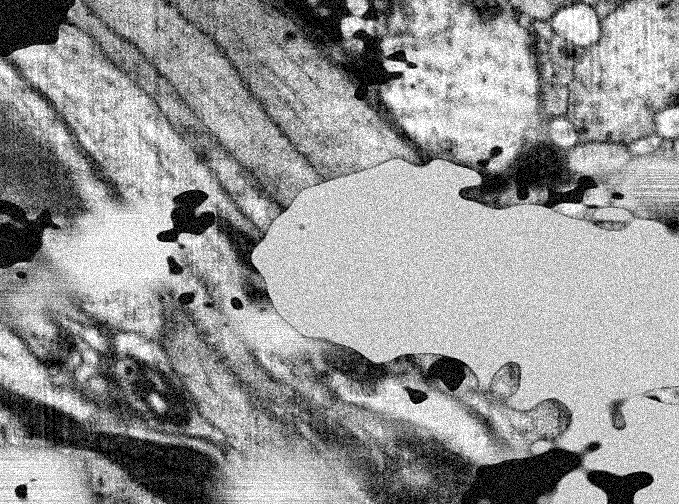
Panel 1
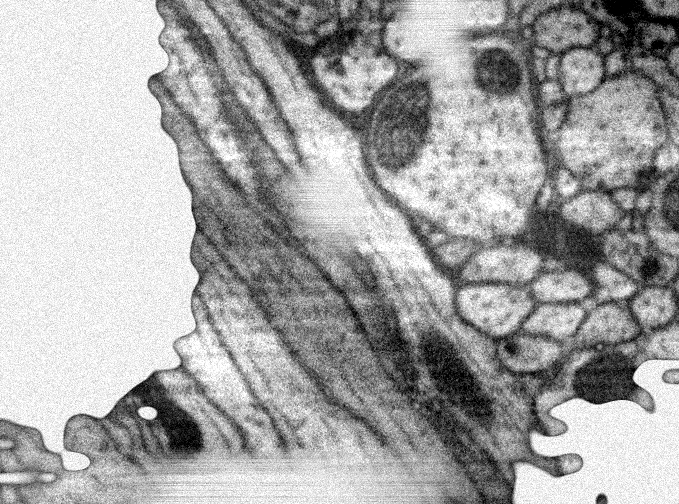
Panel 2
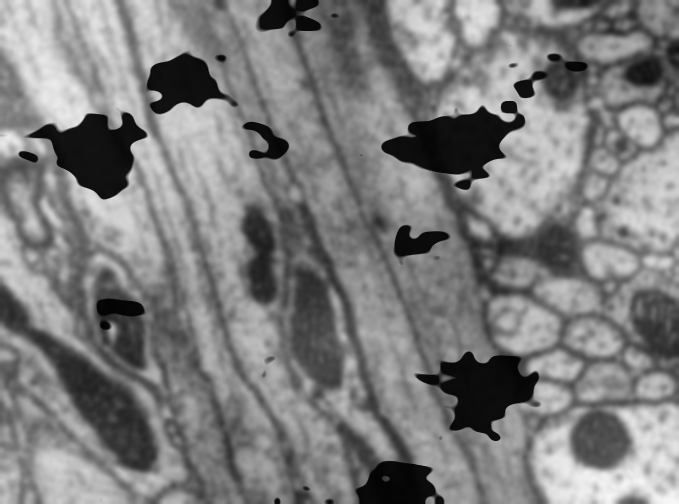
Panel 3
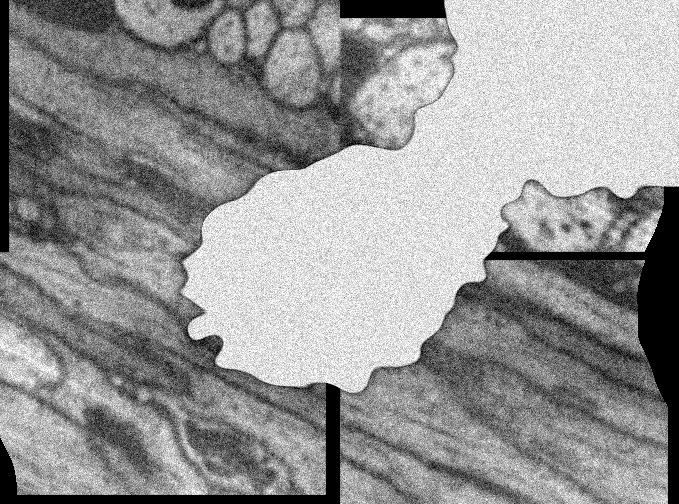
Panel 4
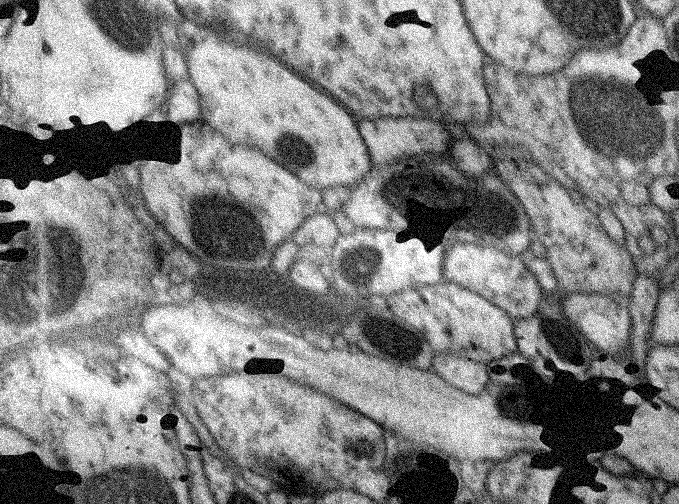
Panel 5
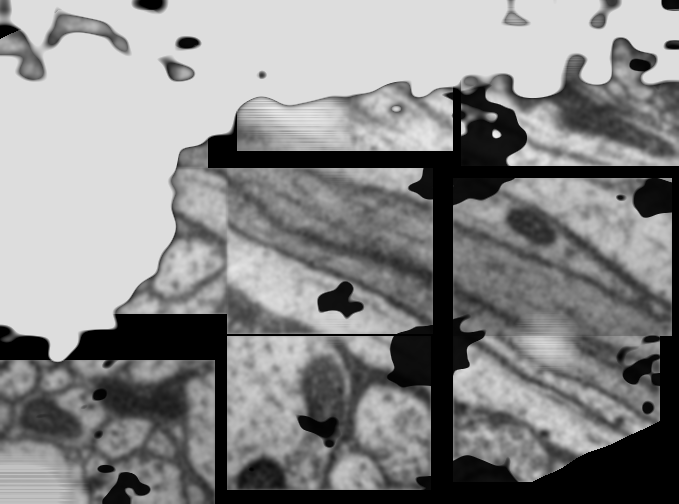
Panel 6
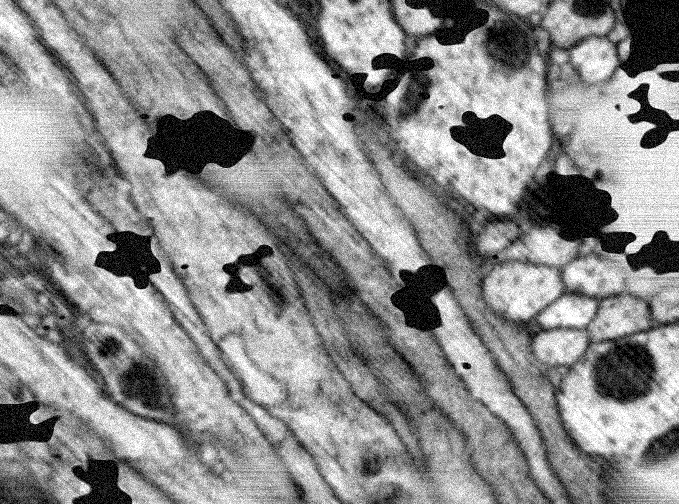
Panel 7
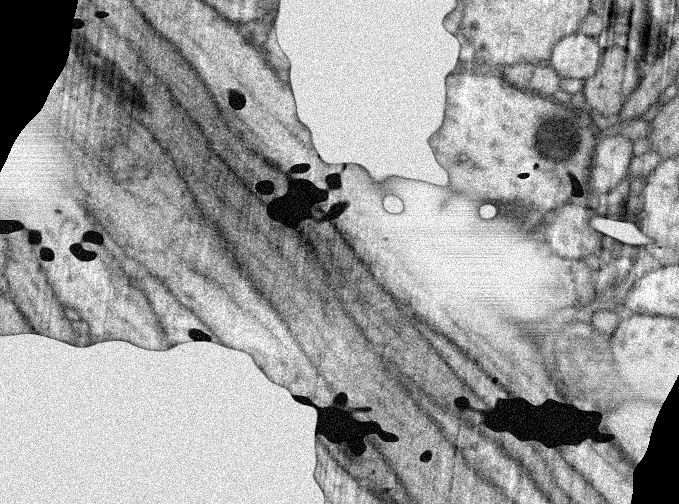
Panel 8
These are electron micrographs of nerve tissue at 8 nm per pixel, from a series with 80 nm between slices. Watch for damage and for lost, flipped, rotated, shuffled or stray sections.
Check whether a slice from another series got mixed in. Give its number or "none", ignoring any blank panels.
5

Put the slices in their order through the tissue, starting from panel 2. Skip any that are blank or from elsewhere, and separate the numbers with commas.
2, 8, 6, 7, 4, 3, 1

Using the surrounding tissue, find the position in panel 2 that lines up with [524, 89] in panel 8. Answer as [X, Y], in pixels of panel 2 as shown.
[542, 110]

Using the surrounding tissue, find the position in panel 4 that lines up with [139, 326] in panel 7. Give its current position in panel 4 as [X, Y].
[277, 450]

